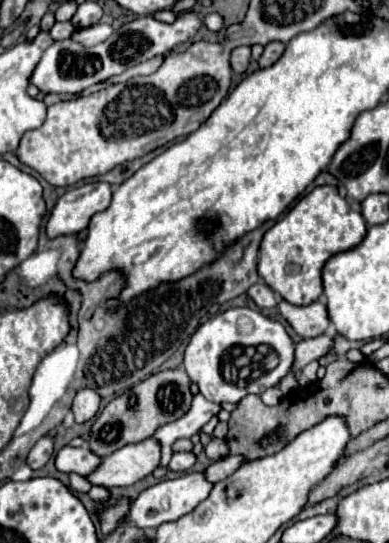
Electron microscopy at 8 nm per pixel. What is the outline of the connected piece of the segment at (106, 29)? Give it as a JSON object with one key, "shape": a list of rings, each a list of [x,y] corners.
{"shape":[[[94,24],[88,28],[74,30],[72,38],[74,38],[74,42],[82,42],[82,46],[96,46],[96,44],[104,42],[112,32],[114,30],[110,24]]]}

